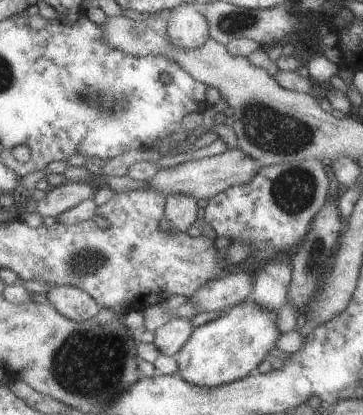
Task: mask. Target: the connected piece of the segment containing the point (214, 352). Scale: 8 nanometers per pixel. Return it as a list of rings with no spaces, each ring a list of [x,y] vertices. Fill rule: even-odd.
[[[246,301],[227,308],[219,316],[195,328],[182,349],[175,353],[174,357],[178,362],[178,370],[175,374],[180,379],[200,387],[218,387],[246,377],[252,369],[267,362],[270,351],[276,348],[276,342],[281,335],[276,327],[277,314],[278,312],[267,310],[256,304],[248,305]]]

